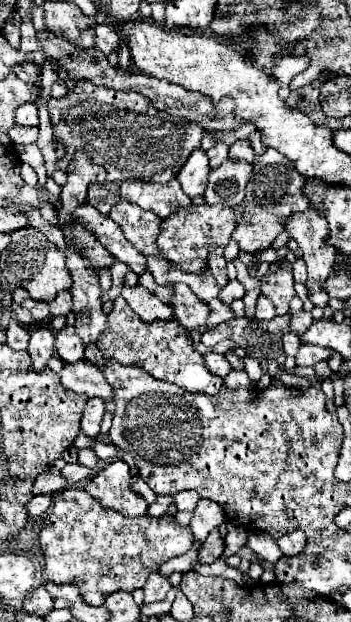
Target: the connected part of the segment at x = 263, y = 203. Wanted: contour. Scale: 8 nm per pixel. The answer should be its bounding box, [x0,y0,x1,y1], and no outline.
[233,148,309,252]

